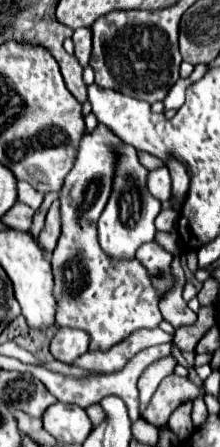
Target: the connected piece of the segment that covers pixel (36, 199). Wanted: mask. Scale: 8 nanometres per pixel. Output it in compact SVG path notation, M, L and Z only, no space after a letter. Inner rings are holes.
M24 181L18 183L18 201L20 203L26 203L32 209L38 209L42 205L42 199L44 199L44 193L38 193L34 187L30 187Z

